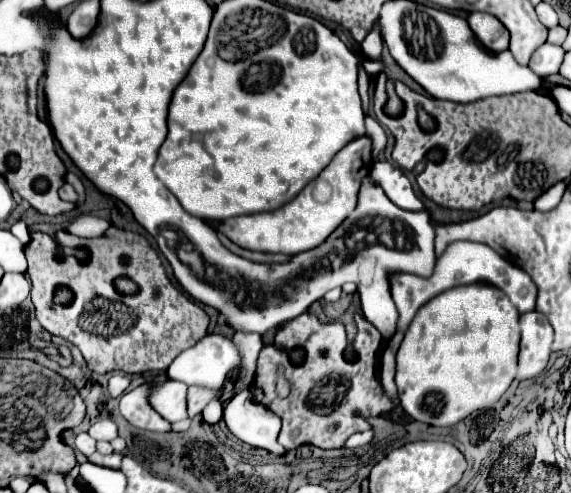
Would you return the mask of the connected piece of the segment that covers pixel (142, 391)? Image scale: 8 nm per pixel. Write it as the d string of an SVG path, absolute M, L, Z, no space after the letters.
M143 383L139 387L135 387L129 393L123 393L119 409L121 415L139 429L147 429L147 431L171 431L171 423L163 417L159 417L159 413L155 413L155 409L151 409L149 403L149 395L151 395L153 385L151 383Z

